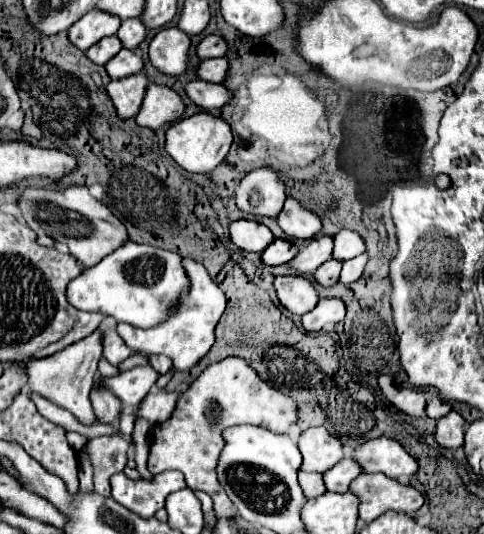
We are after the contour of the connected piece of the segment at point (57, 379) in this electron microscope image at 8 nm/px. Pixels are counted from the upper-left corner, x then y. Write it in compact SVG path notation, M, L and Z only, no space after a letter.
M97 329L83 341L77 341L75 345L69 345L67 349L63 349L63 353L55 353L45 359L23 361L17 365L21 365L27 373L27 385L25 385L27 393L39 393L51 403L69 409L83 425L93 425L97 419L91 409L89 391L93 385L93 379L99 375L97 363L101 357L103 357L103 331Z

